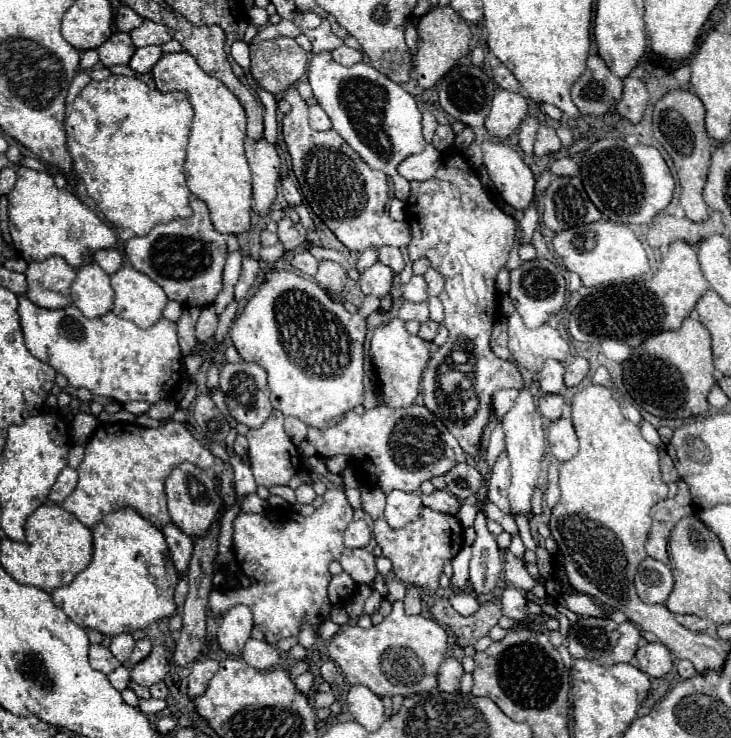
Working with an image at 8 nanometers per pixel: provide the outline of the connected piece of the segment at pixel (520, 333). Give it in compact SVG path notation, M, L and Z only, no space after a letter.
M514 312L508 318L508 350L516 364L530 372L540 372L544 360L554 358L562 364L570 356L570 344L560 336L560 332L548 324L532 330Z

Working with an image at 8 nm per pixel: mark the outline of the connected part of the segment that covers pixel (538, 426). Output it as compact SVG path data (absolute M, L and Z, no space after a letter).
M528 388L520 390L520 396L514 404L514 408L504 416L502 420L504 432L506 432L506 452L510 456L512 464L512 484L508 488L508 500L510 500L510 514L526 514L530 516L530 498L540 474L540 464L546 448L544 440L544 418L538 414L538 408L530 396Z

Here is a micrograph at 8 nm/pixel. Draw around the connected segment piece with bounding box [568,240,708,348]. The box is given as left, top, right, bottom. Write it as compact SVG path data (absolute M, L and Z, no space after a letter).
M678 240L670 244L660 270L650 280L604 286L602 290L596 290L590 296L586 296L574 308L568 330L572 338L580 342L596 342L592 338L598 336L598 338L616 338L636 348L654 334L678 330L706 290L708 282L700 270L694 246Z

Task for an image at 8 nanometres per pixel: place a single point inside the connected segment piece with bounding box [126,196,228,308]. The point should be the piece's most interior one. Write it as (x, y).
(186, 257)

